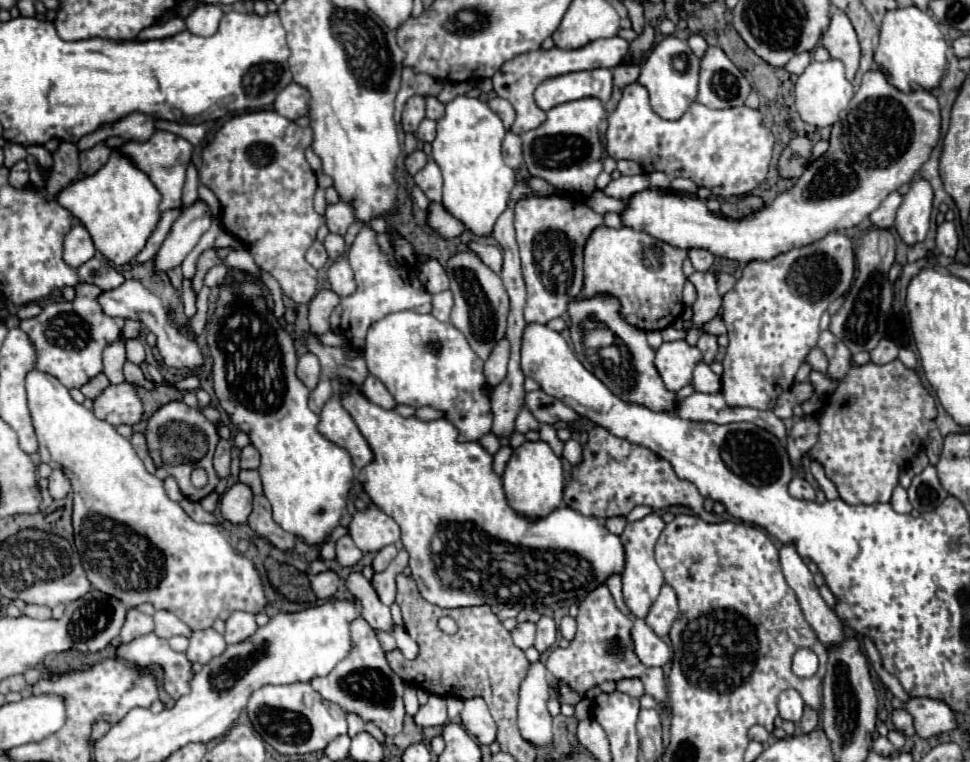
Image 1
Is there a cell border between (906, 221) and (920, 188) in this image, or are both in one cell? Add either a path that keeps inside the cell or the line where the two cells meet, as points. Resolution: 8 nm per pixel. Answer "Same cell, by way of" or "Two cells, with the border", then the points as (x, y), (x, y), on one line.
Same cell, by way of (905, 220)

